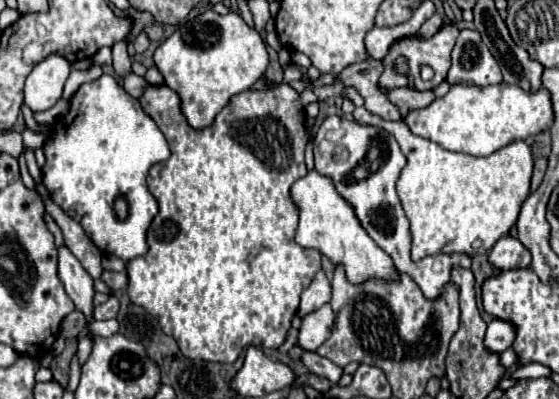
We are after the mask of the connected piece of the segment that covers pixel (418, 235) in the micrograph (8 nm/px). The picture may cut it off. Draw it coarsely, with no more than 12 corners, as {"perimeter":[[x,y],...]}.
{"perimeter":[[366,108],[408,158],[414,262],[486,254],[516,224],[532,152],[450,152]]}

